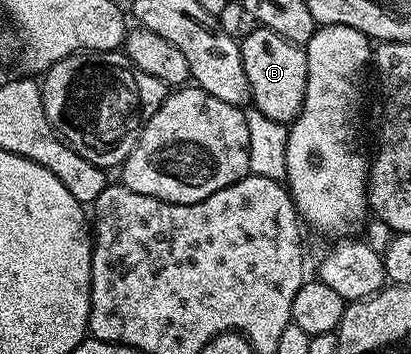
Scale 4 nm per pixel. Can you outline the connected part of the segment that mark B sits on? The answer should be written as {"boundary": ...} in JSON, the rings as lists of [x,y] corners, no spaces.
{"boundary":[[[254,27],[246,38],[241,38],[240,44],[252,105],[272,120],[283,123],[293,121],[302,109],[306,94],[308,67],[305,48],[261,27]]]}

